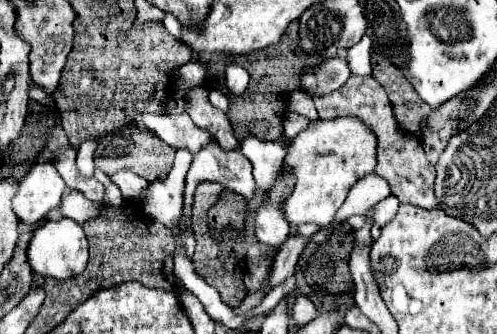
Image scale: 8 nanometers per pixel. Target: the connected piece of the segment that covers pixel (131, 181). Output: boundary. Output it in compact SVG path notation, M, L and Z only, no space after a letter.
M119 170L111 176L111 182L121 188L125 200L139 200L143 196L143 178L139 178L131 170Z

